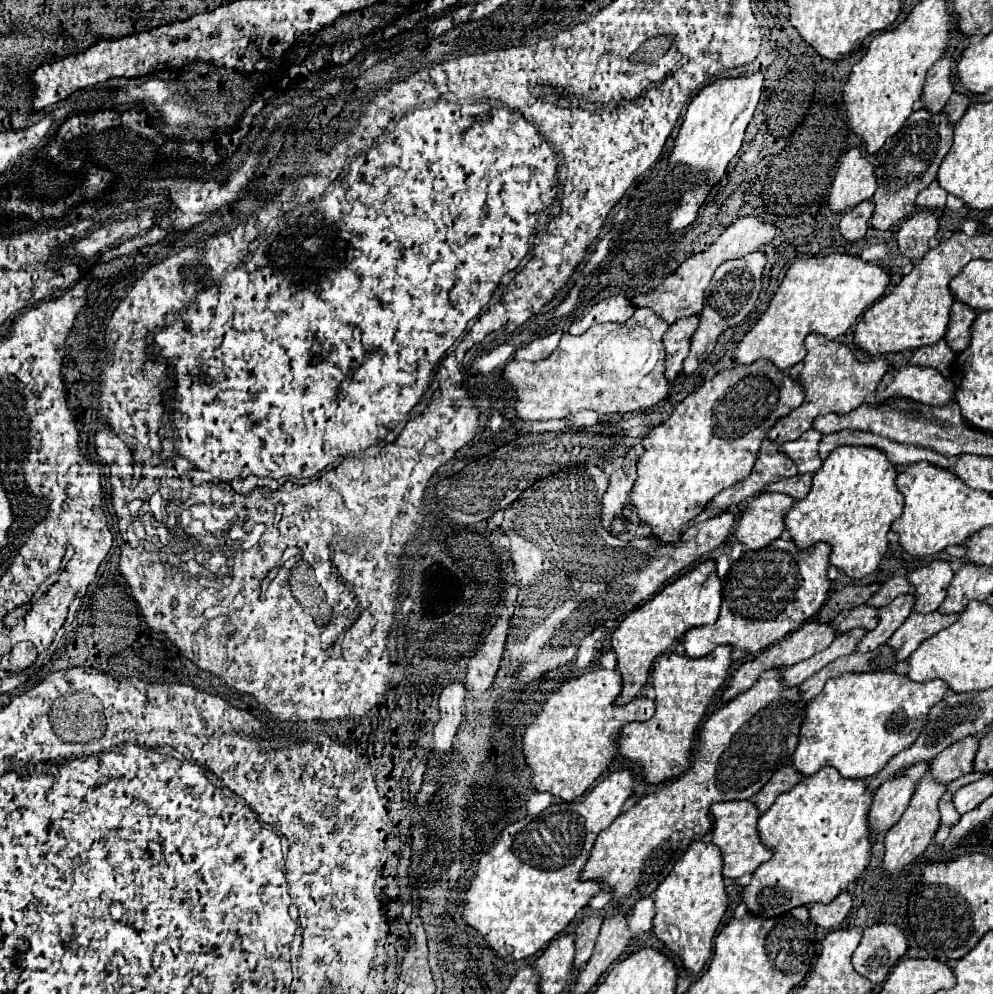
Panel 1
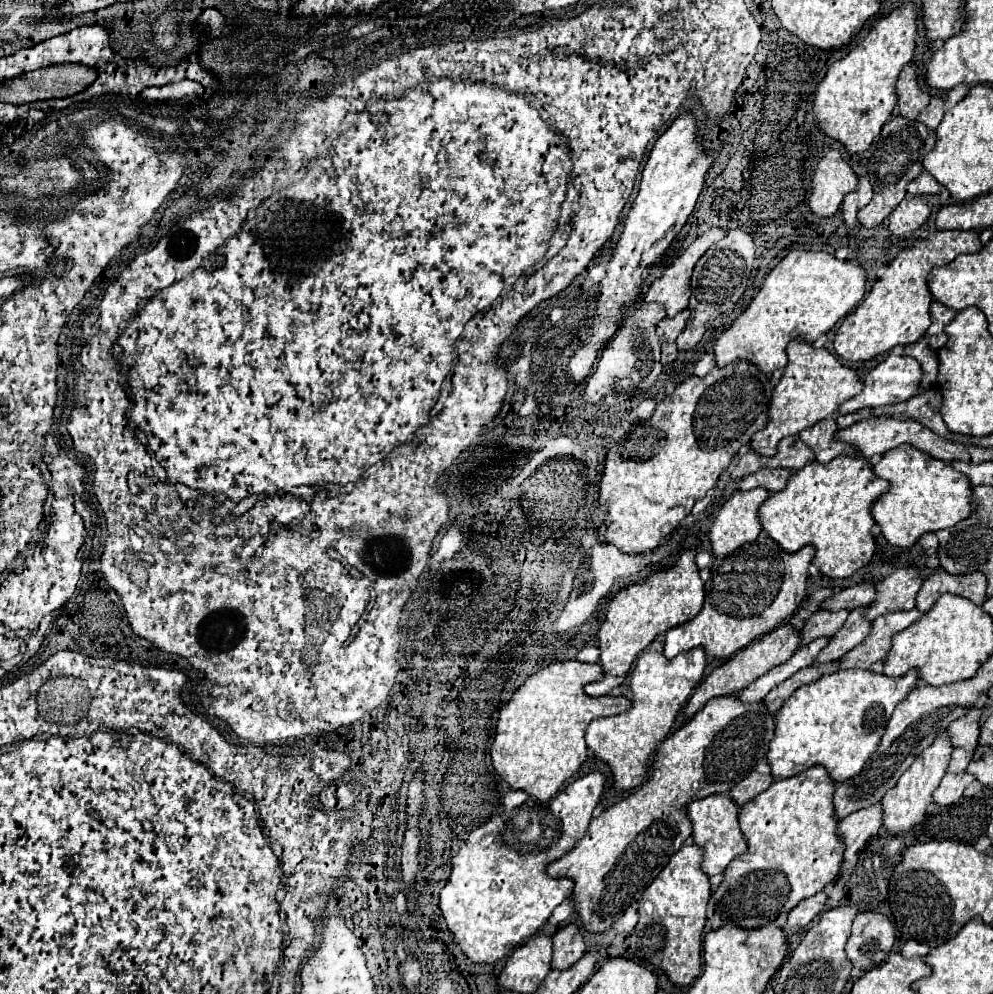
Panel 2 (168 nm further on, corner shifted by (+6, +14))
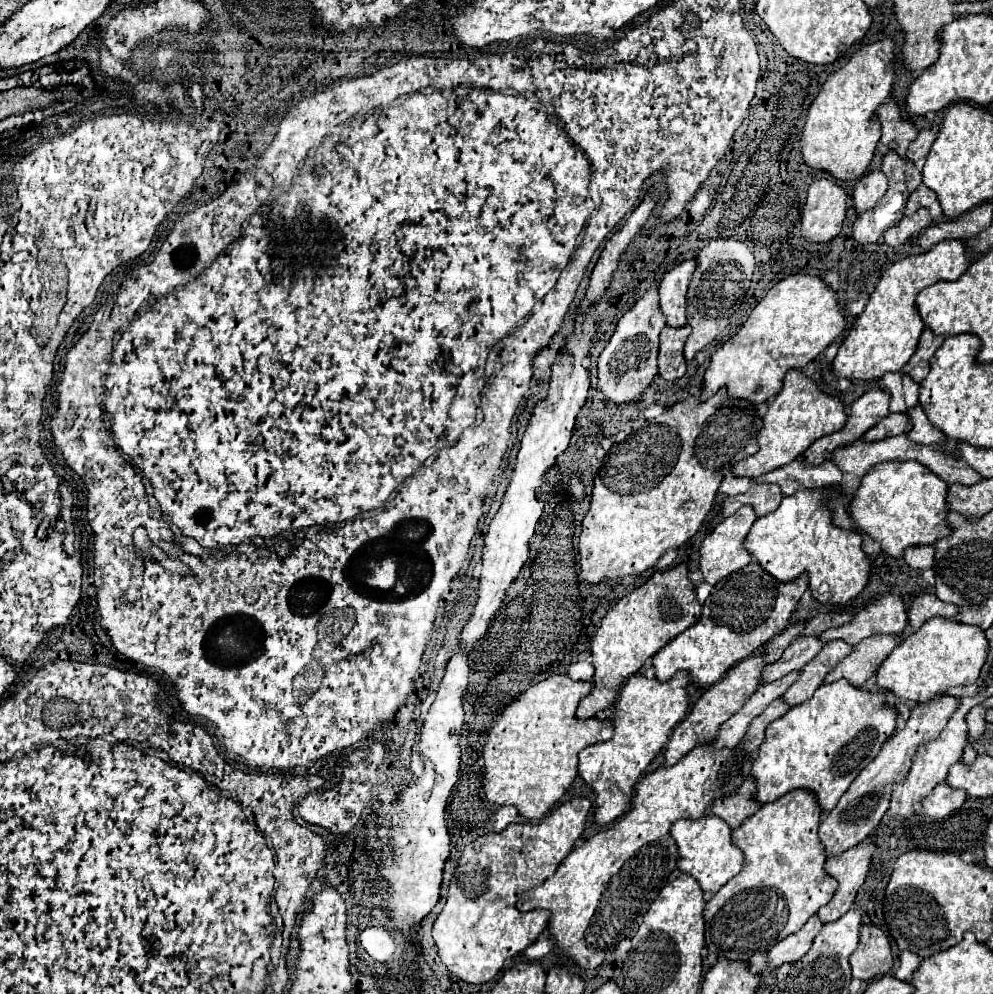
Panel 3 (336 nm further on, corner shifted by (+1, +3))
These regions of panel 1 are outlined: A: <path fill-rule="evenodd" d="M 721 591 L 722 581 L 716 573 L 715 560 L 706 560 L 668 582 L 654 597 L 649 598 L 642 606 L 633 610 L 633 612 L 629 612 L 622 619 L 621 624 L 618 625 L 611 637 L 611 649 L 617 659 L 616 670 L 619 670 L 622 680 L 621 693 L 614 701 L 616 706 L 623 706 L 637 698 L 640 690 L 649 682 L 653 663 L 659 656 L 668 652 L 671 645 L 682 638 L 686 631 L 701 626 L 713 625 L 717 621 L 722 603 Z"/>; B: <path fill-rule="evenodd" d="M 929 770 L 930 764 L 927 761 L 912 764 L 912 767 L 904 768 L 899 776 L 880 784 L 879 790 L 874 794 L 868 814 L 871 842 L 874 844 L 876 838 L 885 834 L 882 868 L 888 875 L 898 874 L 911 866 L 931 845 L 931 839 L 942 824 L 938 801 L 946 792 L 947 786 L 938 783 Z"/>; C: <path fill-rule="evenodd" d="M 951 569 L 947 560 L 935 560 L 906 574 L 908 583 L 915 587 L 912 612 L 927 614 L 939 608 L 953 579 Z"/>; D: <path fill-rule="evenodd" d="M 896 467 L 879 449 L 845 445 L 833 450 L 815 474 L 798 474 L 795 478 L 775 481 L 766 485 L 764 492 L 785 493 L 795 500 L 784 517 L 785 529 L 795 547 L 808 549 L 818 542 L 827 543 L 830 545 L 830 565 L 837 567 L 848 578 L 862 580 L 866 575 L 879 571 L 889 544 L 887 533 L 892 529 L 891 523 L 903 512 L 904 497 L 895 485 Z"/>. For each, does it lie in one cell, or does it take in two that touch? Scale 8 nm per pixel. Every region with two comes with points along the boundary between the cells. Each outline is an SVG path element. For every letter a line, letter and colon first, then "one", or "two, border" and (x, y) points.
A: one
B: two, border (928, 770), (915, 786), (914, 792), (900, 818), (885, 834)
C: one
D: two, border (813, 474), (808, 492), (799, 500), (795, 500)

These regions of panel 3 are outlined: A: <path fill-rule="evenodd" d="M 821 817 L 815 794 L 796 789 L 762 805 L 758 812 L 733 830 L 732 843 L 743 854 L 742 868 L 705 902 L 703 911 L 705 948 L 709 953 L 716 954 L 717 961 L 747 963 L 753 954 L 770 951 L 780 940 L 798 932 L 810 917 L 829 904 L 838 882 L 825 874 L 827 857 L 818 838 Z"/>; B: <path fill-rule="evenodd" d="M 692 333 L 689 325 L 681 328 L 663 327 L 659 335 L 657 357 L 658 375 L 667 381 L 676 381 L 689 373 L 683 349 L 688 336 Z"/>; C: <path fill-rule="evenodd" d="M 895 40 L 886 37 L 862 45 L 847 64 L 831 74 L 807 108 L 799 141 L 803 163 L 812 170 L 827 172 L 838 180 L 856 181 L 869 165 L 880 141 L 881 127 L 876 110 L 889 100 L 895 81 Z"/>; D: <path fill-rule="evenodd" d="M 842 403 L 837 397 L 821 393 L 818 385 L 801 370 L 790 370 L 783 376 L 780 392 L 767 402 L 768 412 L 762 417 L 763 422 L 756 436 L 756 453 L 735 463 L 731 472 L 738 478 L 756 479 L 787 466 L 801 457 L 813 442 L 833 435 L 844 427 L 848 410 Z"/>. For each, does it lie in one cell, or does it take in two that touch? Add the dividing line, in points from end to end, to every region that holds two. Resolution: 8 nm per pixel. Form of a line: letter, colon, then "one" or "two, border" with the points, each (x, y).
A: one
B: one
C: one
D: one

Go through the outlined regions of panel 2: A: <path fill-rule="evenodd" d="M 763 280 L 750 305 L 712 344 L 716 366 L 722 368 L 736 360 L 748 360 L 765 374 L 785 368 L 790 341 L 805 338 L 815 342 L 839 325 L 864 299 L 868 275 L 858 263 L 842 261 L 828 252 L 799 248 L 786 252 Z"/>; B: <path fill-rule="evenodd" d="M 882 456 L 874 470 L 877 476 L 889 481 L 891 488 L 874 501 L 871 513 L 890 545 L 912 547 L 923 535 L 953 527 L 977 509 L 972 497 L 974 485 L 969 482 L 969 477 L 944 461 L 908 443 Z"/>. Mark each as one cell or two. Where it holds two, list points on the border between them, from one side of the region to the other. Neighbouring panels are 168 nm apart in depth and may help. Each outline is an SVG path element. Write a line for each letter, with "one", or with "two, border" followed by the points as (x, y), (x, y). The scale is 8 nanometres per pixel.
A: one
B: one

